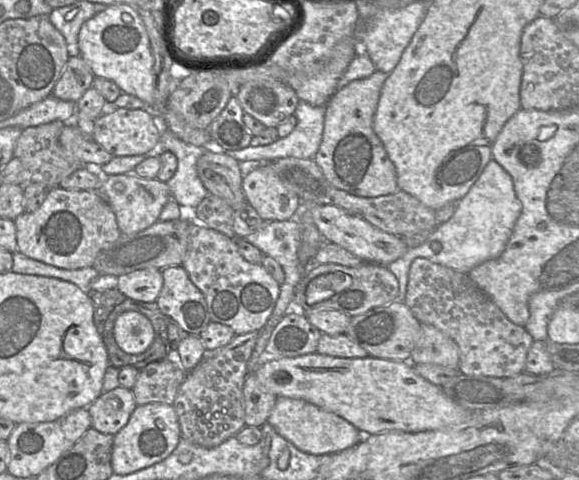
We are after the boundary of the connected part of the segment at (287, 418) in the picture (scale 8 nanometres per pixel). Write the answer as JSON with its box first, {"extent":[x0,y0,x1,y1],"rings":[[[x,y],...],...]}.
{"extent":[267,397,361,455],"rings":[[[277,397],[267,422],[298,450],[312,455],[342,452],[361,441],[359,431],[340,416],[300,399]]]}

